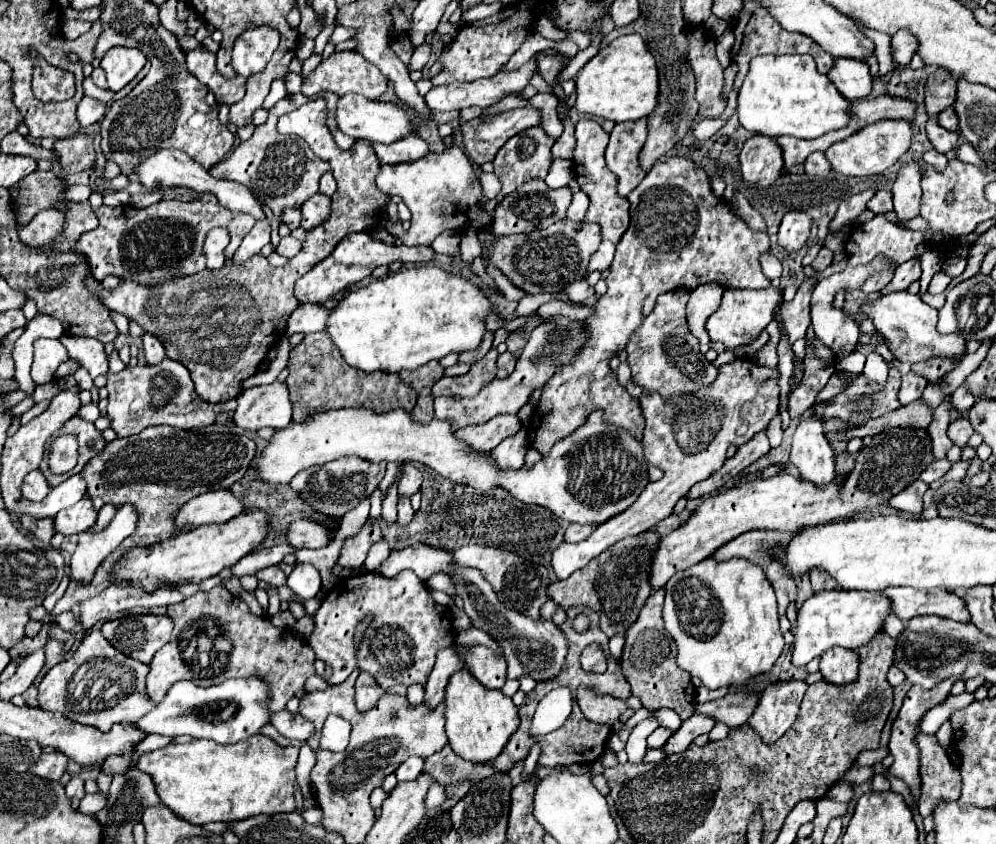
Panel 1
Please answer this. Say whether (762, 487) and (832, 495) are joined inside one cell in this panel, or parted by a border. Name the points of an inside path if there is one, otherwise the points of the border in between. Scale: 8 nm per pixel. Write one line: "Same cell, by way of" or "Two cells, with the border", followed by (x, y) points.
Same cell, by way of (797, 496)

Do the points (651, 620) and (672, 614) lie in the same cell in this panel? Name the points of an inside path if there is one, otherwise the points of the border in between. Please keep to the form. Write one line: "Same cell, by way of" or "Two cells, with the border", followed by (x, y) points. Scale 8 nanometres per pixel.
Two cells, with the border (664, 588), (665, 597), (662, 615), (665, 630), (673, 638), (674, 645), (677, 645), (676, 663), (681, 669)

